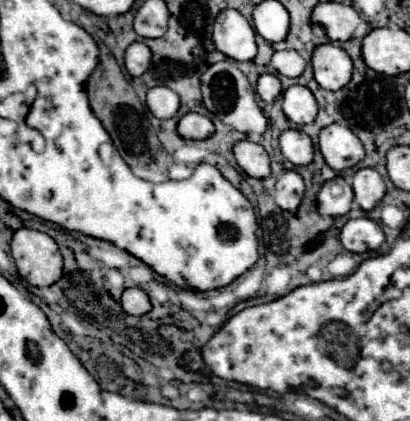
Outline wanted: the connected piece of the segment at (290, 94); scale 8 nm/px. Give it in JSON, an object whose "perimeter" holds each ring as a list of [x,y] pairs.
{"perimeter":[[[292,85],[284,91],[284,103],[282,109],[286,117],[296,125],[308,125],[318,115],[318,103],[308,87]]]}

